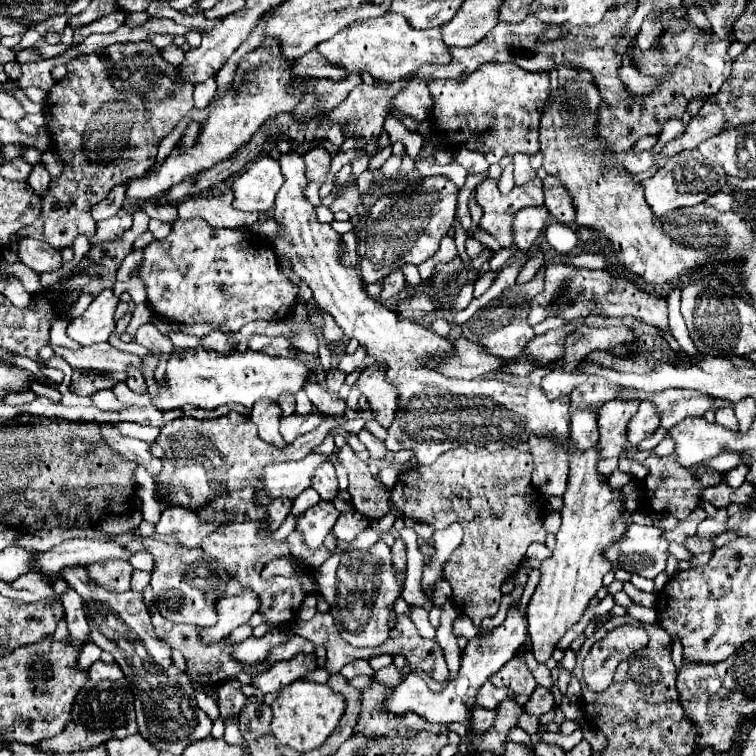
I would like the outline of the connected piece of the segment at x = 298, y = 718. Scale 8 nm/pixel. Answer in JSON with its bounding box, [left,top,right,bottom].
[271,679,347,753]

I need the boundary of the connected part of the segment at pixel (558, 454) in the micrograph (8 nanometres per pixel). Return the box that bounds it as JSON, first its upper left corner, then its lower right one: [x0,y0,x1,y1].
[529,437,567,497]

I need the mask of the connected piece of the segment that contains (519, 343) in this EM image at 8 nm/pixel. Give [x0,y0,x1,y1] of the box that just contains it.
[481,323,533,359]

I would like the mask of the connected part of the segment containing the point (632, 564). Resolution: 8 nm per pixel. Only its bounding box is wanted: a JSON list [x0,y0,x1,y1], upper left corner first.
[607,523,669,579]

